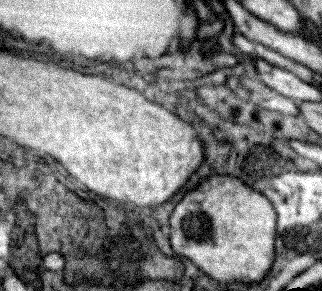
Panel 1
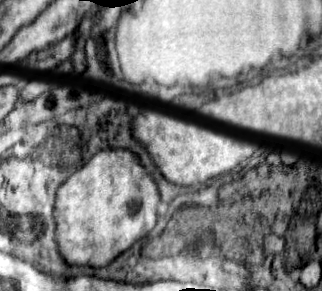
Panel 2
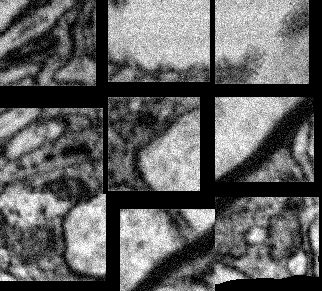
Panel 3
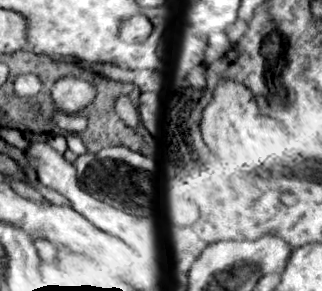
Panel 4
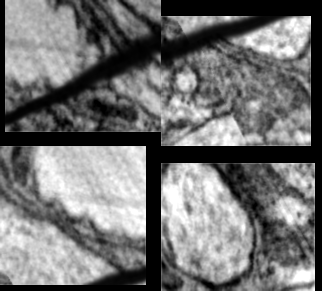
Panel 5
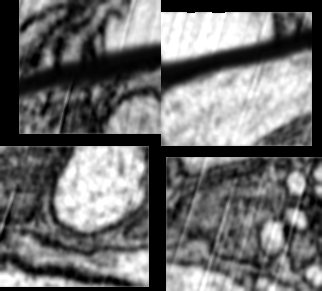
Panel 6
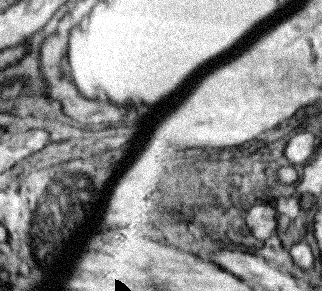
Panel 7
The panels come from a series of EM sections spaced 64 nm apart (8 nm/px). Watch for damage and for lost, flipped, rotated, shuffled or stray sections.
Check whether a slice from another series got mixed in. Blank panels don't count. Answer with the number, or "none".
4

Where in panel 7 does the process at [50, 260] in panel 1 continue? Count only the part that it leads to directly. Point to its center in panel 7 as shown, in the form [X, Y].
[263, 219]

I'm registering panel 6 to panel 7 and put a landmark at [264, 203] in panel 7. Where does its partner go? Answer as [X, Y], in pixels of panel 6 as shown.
[278, 213]

